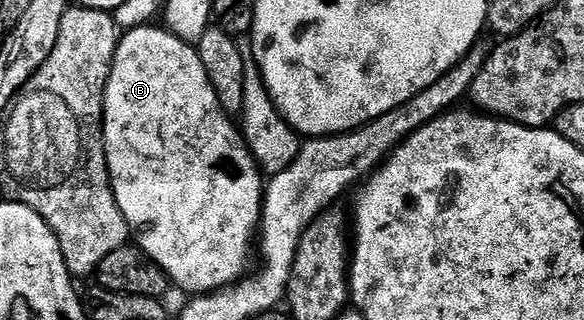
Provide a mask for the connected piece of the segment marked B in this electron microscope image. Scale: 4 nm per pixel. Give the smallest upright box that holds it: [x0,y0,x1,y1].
[103,23,265,295]

